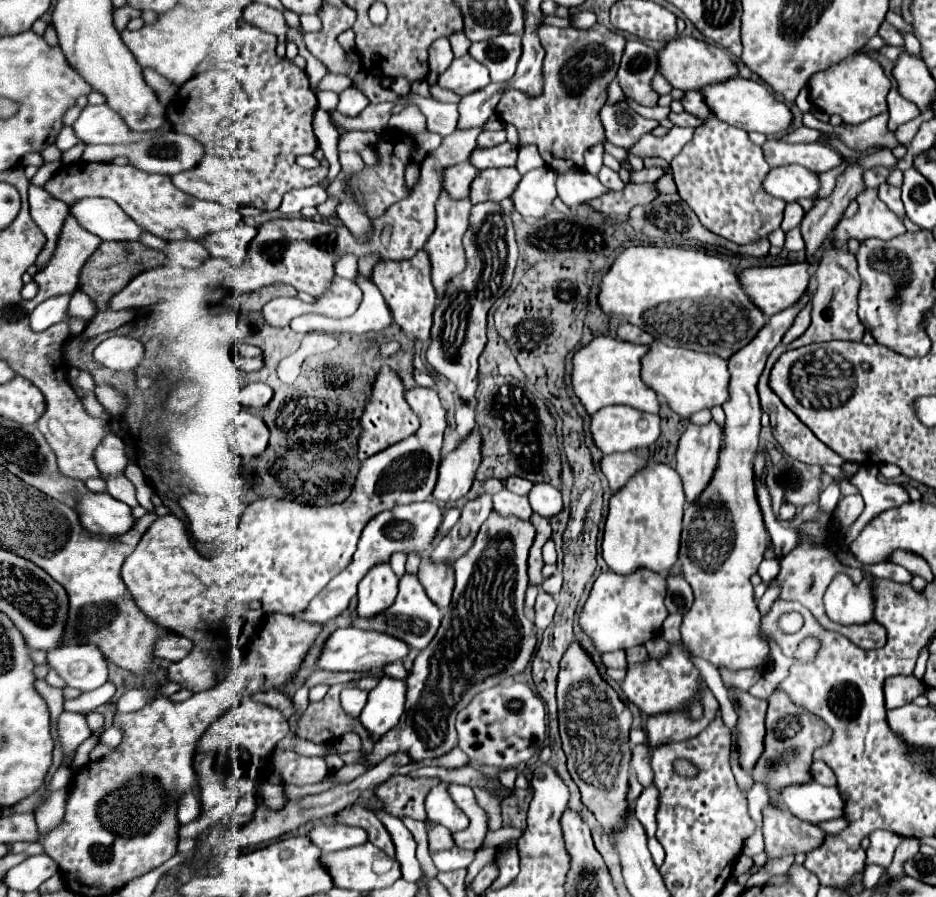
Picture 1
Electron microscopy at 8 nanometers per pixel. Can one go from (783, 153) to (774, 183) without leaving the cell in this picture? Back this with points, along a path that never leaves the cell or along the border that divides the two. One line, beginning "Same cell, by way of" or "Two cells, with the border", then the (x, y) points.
Two cells, with the border (770, 168), (786, 166), (789, 164), (796, 164), (799, 166), (803, 166), (803, 168), (808, 168), (809, 170), (816, 172), (818, 175)

